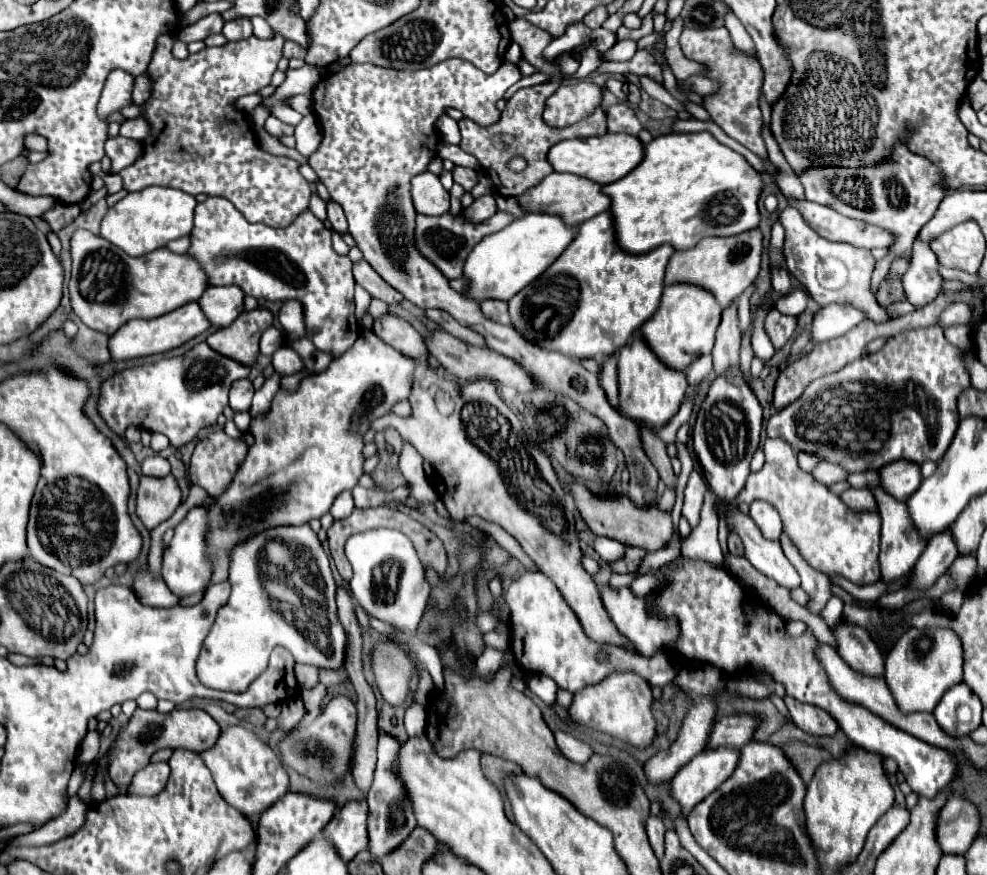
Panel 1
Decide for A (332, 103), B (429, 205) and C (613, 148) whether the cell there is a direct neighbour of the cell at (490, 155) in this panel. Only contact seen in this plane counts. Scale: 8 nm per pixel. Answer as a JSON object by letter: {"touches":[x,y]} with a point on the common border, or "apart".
{"A":{"touches":[481,125]},"B":"apart","C":{"touches":[567,139]}}

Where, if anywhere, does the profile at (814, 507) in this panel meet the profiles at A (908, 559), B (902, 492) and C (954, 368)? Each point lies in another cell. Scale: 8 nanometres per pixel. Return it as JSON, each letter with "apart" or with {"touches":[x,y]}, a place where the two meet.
{"A":{"touches":[879,544]},"B":"apart","C":{"touches":[785,442]}}

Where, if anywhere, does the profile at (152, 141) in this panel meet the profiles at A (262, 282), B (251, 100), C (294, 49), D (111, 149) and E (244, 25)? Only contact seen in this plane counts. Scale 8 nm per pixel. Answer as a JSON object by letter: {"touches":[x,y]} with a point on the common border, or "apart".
{"A":{"touches":[251,221]},"B":{"touches":[240,97]},"C":{"touches":[283,47]},"D":{"touches":[135,159]},"E":{"touches":[240,39]}}

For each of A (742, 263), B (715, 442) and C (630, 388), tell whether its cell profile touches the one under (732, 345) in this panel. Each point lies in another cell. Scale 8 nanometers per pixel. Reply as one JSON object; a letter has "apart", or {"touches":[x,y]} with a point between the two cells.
{"A":{"touches":[728,304]},"B":{"touches":[726,370]},"C":"apart"}

